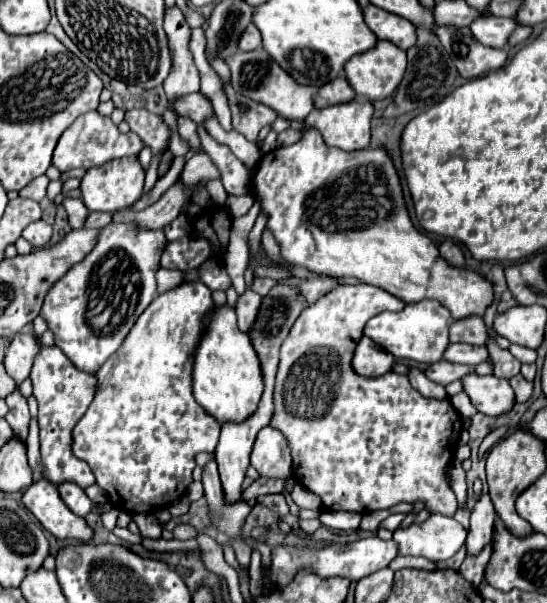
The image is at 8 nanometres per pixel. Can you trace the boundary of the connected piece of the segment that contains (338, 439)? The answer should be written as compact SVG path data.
M366 283L338 285L334 291L326 293L324 297L320 297L316 303L308 305L300 313L300 317L292 325L286 341L282 343L280 365L278 365L276 387L274 387L274 415L272 415L270 425L274 429L278 429L288 441L288 447L292 451L292 477L294 477L294 481L300 483L302 487L306 487L308 491L316 493L322 499L324 509L328 509L328 511L340 511L342 509L342 511L352 511L352 513L372 513L372 511L378 511L378 509L390 509L392 505L402 503L402 501L412 503L412 505L416 501L422 501L426 505L426 509L430 511L430 515L440 513L440 515L446 515L446 517L454 517L454 513L458 511L458 501L456 501L456 495L454 495L452 485L450 485L450 465L452 465L452 459L454 459L454 449L460 443L460 431L464 427L460 413L450 405L450 401L438 401L438 399L428 399L428 397L420 395L416 389L412 389L406 375L398 375L398 373L390 371L382 377L366 379L366 377L360 377L352 369L352 353L356 351L356 345L364 335L364 325L368 323L368 319L376 317L382 311L402 311L402 309L404 309L402 301L398 297L392 297L388 291L384 291L380 287L366 285Z

